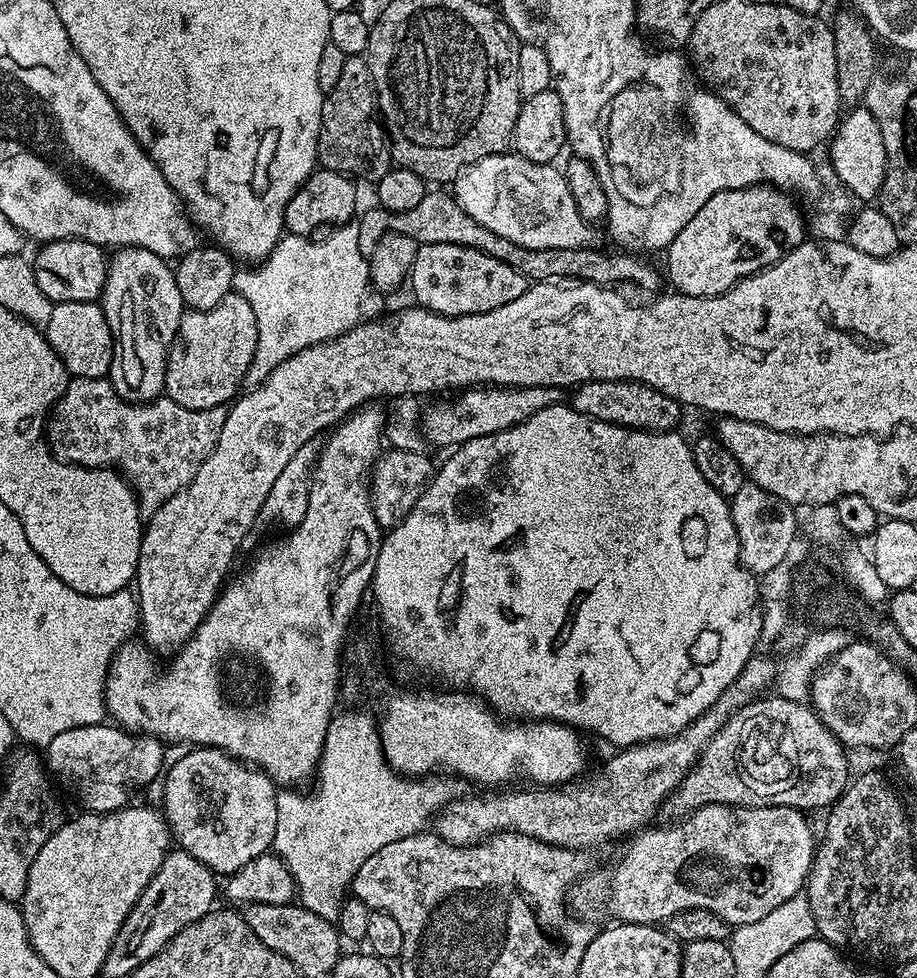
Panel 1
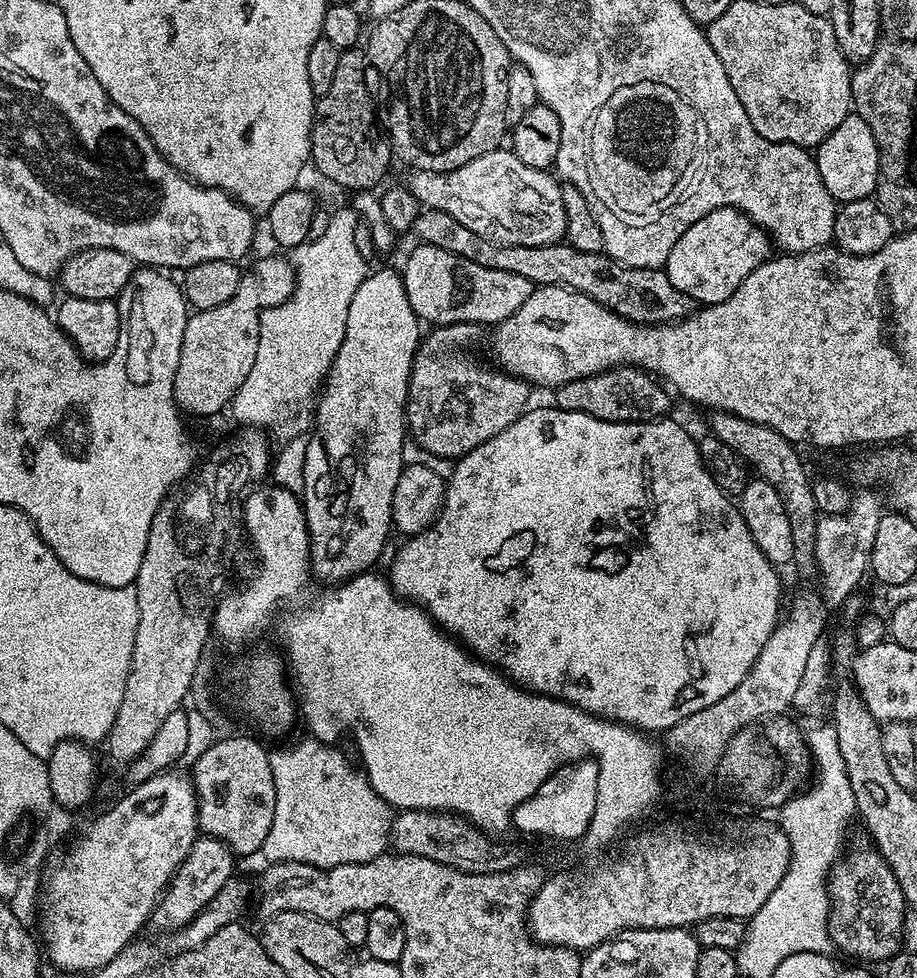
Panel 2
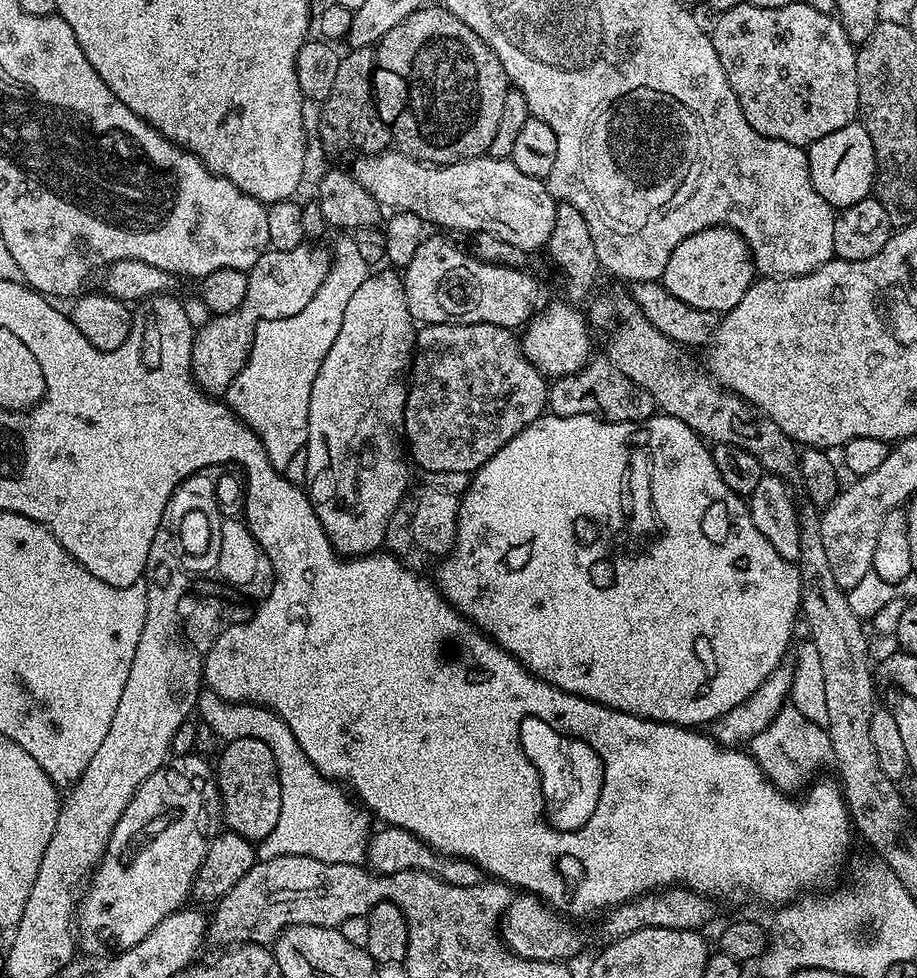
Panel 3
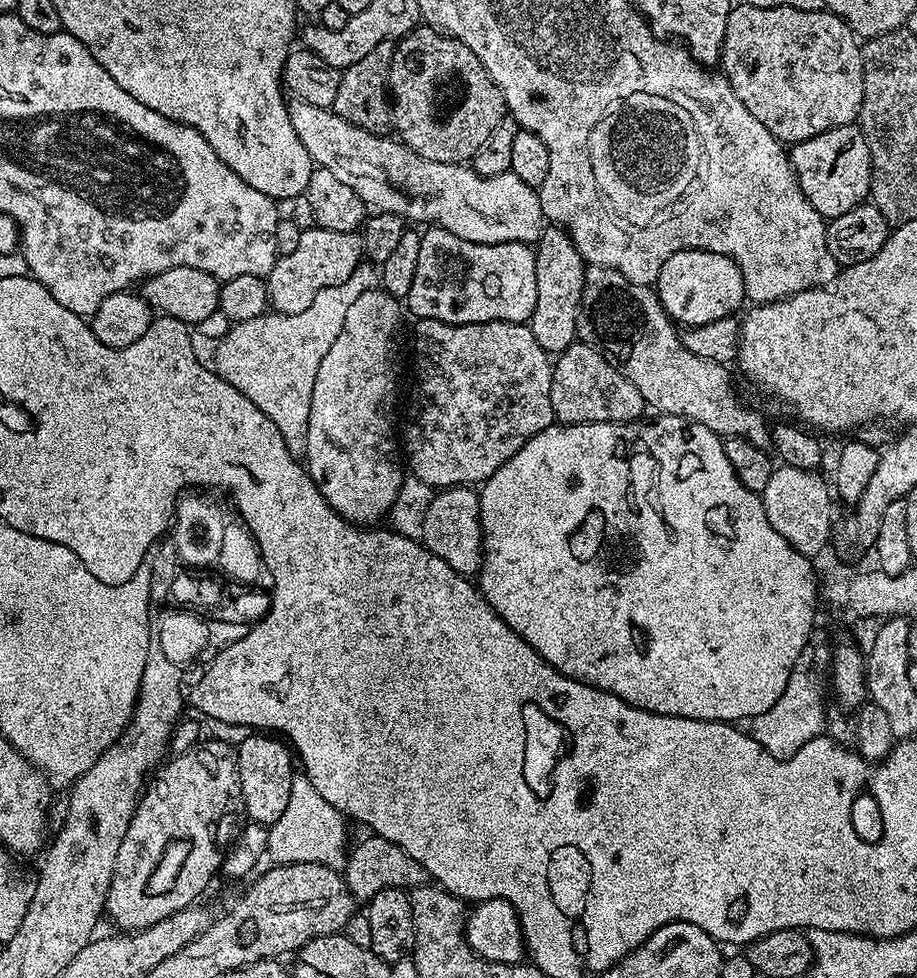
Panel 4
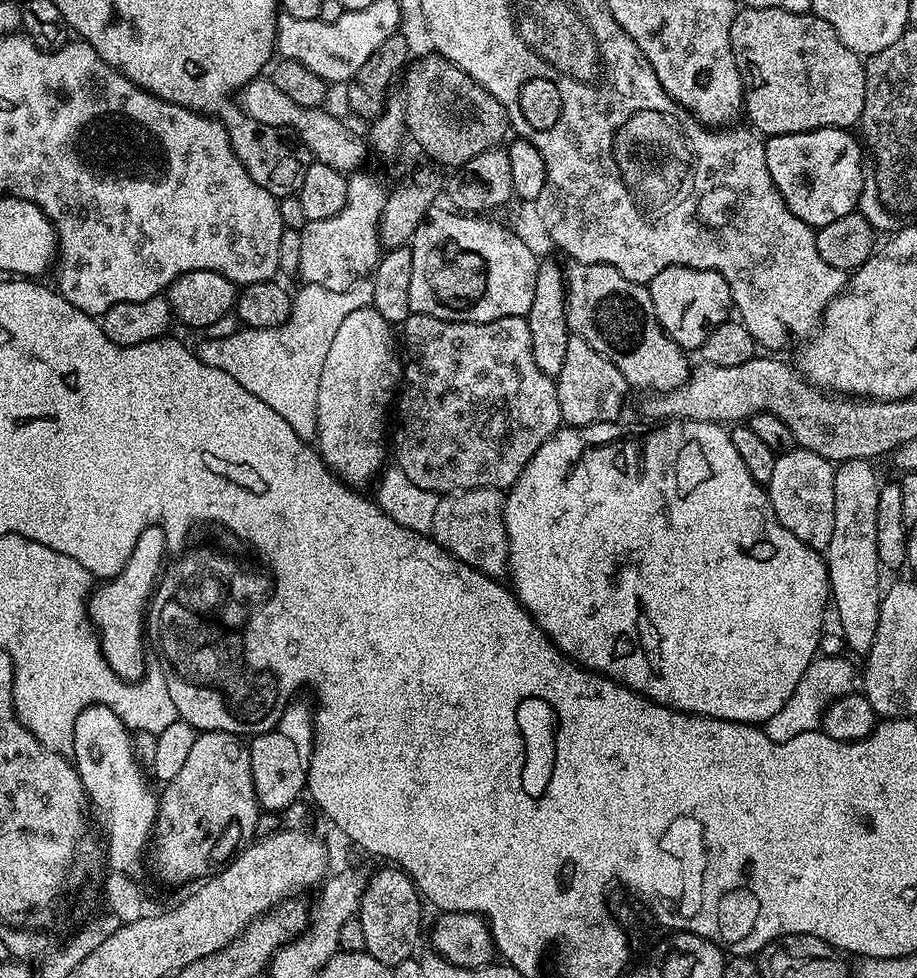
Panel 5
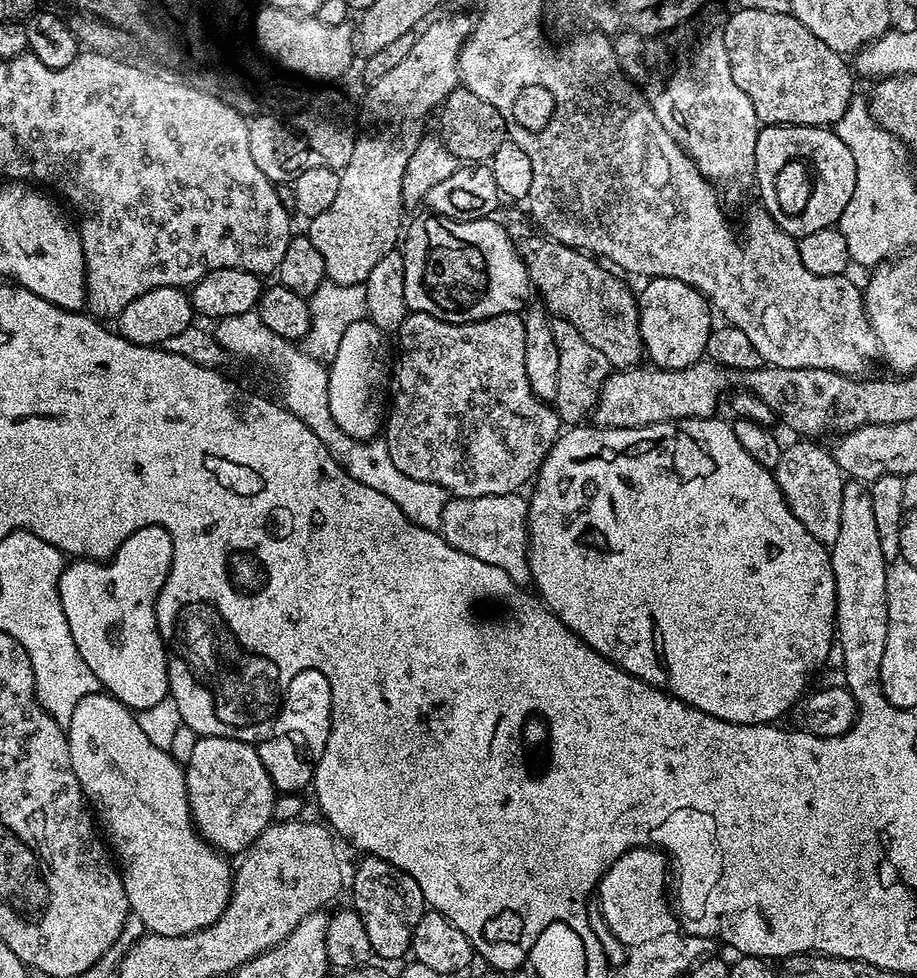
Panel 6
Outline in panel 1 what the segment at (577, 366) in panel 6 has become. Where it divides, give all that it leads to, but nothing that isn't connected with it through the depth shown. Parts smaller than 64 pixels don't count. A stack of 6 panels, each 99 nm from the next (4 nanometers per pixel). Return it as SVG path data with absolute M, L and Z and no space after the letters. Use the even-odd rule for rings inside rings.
M587 380L572 394L570 406L578 414L617 424L620 428L638 428L641 432L671 432L677 427L682 412L677 400L636 380Z

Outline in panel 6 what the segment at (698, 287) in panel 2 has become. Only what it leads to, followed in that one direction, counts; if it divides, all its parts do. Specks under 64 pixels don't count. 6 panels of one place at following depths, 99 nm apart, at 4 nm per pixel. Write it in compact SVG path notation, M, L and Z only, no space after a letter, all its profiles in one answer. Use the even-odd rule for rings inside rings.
M651 277L638 296L640 337L647 359L657 368L671 370L695 364L706 353L708 335L714 327L713 309L705 296L694 286L678 282L678 278Z

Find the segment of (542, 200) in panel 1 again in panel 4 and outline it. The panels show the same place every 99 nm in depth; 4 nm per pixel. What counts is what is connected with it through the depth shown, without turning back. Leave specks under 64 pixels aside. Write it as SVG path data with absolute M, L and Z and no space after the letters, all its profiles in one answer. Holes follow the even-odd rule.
M289 99L287 105L290 126L294 126L294 134L298 134L302 146L306 146L306 150L310 154L313 165L318 168L330 170L330 174L334 174L334 178L338 178L341 182L346 182L346 186L350 186L350 190L354 190L354 194L358 194L358 198L362 198L369 209L378 212L393 212L396 216L404 217L405 221L408 222L412 222L412 220L421 220L421 222L424 223L424 226L445 228L446 230L450 230L450 234L454 234L458 238L466 238L470 242L478 242L479 244L531 245L533 242L539 240L540 233L543 232L546 227L539 191L530 186L526 186L526 182L522 182L522 178L518 178L518 174L514 174L510 171L503 172L497 176L480 176L467 163L447 164L446 162L430 162L418 154L414 154L414 150L407 148L399 139L393 138L391 135L379 136L378 134L370 134L366 130L362 130L358 126L346 122L346 118L342 118L338 113L329 109L310 106L306 102L293 99Z

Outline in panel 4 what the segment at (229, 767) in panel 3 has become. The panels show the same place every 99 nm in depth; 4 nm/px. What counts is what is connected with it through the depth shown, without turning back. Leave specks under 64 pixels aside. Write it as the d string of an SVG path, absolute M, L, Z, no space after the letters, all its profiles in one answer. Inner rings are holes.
M248 734L245 736L248 737L241 742L240 748L238 744L235 749L244 812L251 823L271 826L274 822L278 822L278 818L282 818L282 810L286 810L286 802L290 799L294 756L289 745L275 735Z

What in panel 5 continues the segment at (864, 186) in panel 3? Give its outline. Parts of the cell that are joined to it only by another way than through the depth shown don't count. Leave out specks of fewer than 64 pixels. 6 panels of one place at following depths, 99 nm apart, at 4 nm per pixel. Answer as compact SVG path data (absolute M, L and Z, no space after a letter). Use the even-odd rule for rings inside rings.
M819 128L798 134L770 136L764 140L766 168L770 170L770 178L774 178L774 186L782 194L789 210L798 218L802 218L802 222L809 224L813 230L830 226L830 222L835 222L838 218L846 218L846 214L857 211L860 192L864 188L866 179L864 173L866 156L862 151L861 141L857 137L856 141L852 134L847 128Z

